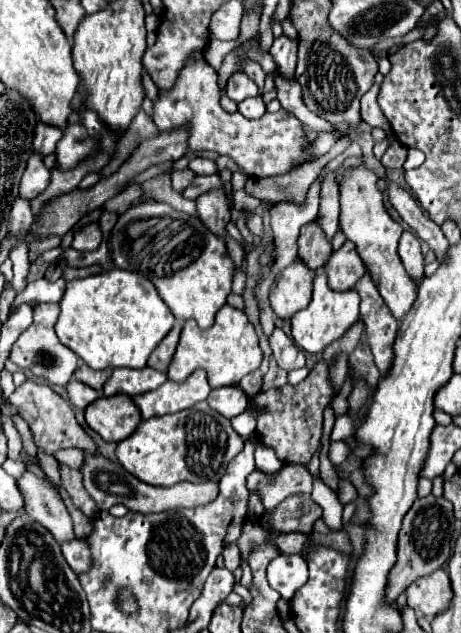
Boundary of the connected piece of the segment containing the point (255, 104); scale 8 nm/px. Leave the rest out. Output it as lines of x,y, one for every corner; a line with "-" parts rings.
258,94
258,96
246,98
244,102
240,102
240,104
238,104
238,112
240,112
242,116
254,120
254,118
260,118
260,116
266,112
266,104
264,104
262,96

